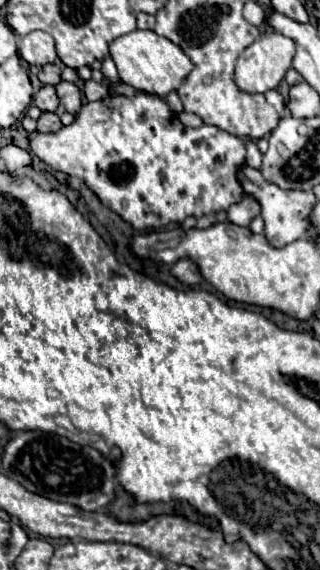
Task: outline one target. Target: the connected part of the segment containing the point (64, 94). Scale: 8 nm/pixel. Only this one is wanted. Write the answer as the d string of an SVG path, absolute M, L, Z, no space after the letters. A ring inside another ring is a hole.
M59 82L55 88L57 88L57 96L59 96L61 104L65 106L65 110L71 114L77 114L81 104L83 104L81 102L81 90L71 82Z

